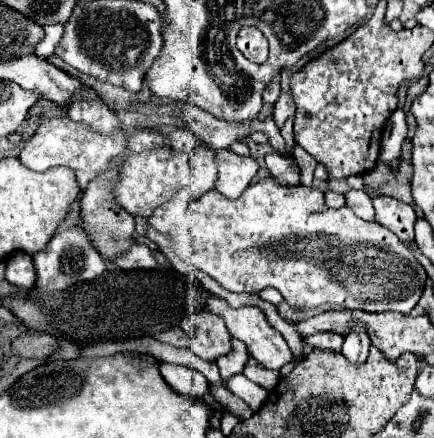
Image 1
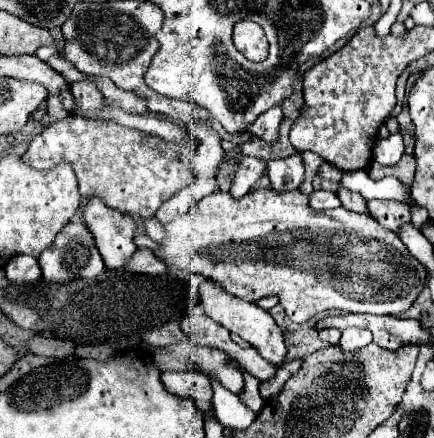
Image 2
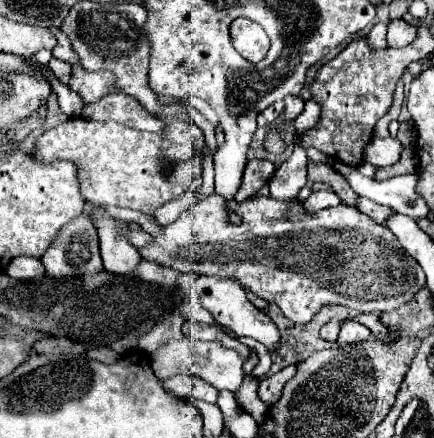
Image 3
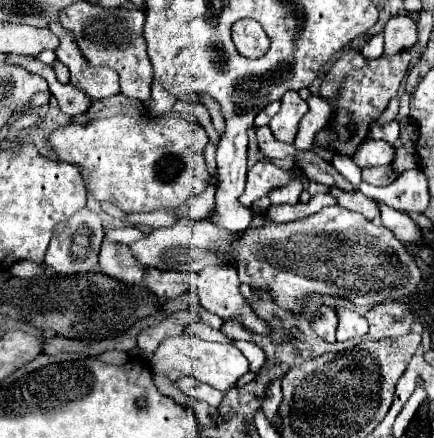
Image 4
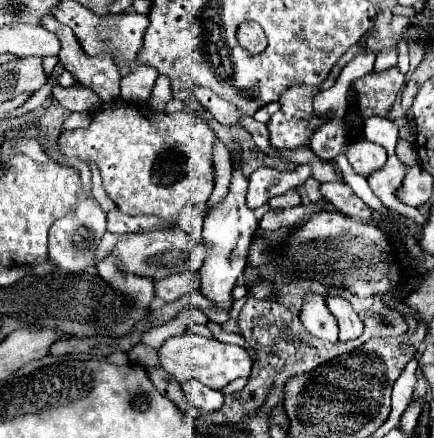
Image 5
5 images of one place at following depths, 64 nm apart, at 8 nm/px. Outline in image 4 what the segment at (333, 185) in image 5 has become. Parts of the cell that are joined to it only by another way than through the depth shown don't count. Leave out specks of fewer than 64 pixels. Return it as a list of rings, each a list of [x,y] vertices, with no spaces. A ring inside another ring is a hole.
[[[330,188],[330,196],[336,198],[338,206],[342,206],[342,208],[346,208],[350,212],[360,212],[368,220],[374,220],[380,214],[376,204],[370,198],[362,196],[360,192],[348,192],[348,190],[342,190],[342,188]]]

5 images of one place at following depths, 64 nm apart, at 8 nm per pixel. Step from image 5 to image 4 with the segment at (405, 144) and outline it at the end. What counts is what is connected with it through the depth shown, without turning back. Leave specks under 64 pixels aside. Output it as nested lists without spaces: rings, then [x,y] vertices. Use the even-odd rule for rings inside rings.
[[[396,148],[394,168],[396,168],[396,172],[404,172],[404,170],[410,170],[410,168],[418,168],[416,150],[414,148]]]

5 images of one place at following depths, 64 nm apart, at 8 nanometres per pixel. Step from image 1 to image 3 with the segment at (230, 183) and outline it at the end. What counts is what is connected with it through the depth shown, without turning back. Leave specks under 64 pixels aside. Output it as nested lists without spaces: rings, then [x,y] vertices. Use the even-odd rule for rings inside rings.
[[[250,160],[246,164],[246,170],[244,170],[244,180],[242,180],[240,192],[236,194],[236,202],[244,202],[244,200],[256,196],[262,186],[270,184],[274,172],[276,172],[276,166],[272,162],[268,162],[268,160]]]

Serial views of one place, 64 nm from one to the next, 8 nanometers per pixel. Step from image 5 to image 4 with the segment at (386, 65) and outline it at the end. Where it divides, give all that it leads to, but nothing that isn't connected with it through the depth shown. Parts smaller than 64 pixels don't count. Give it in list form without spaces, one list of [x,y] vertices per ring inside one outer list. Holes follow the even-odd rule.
[[[392,16],[384,28],[384,56],[394,56],[404,46],[412,46],[414,42],[416,42],[416,22],[410,16]]]

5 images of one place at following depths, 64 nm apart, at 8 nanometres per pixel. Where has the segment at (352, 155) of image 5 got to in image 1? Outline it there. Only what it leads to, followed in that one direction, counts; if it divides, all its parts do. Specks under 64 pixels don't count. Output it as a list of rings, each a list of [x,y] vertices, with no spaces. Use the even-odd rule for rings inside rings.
[[[396,110],[394,112],[394,130],[390,132],[388,138],[384,138],[382,146],[380,146],[380,160],[384,164],[390,164],[392,160],[398,160],[402,154],[402,142],[406,138],[406,120],[404,120],[404,112]]]

